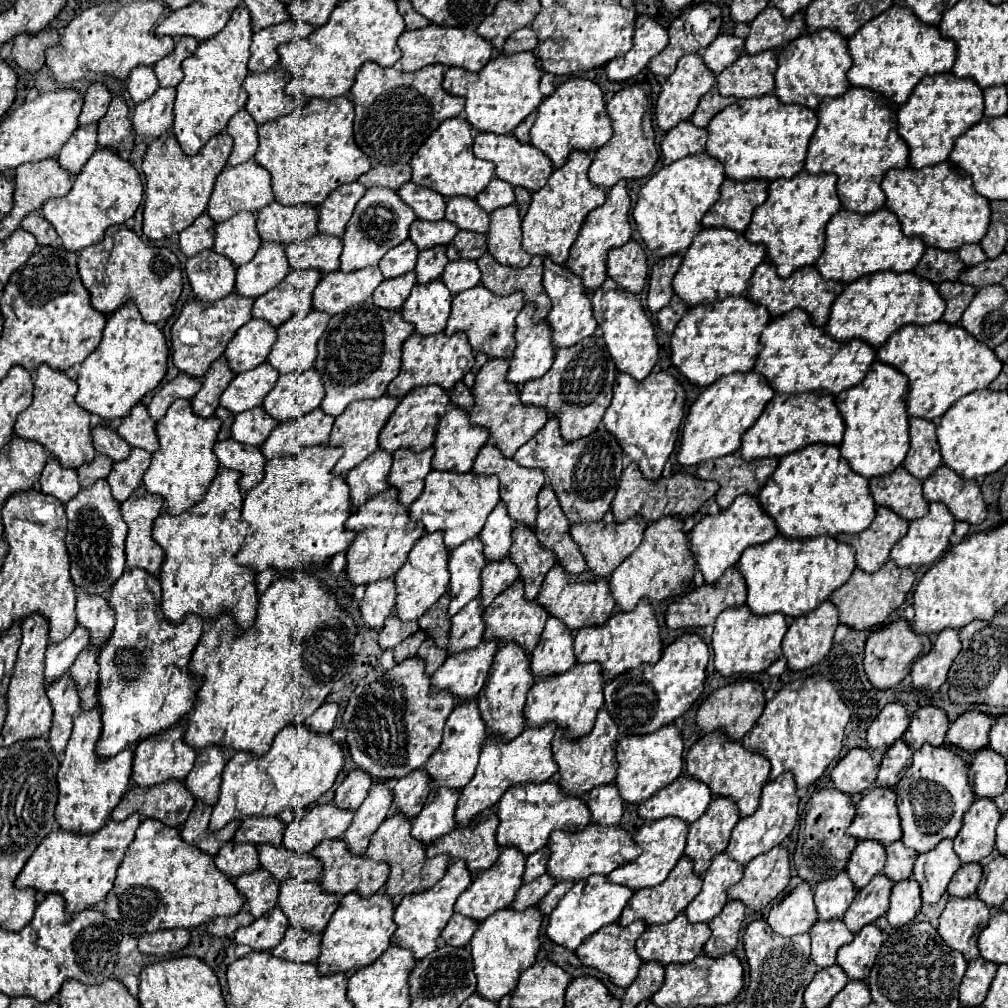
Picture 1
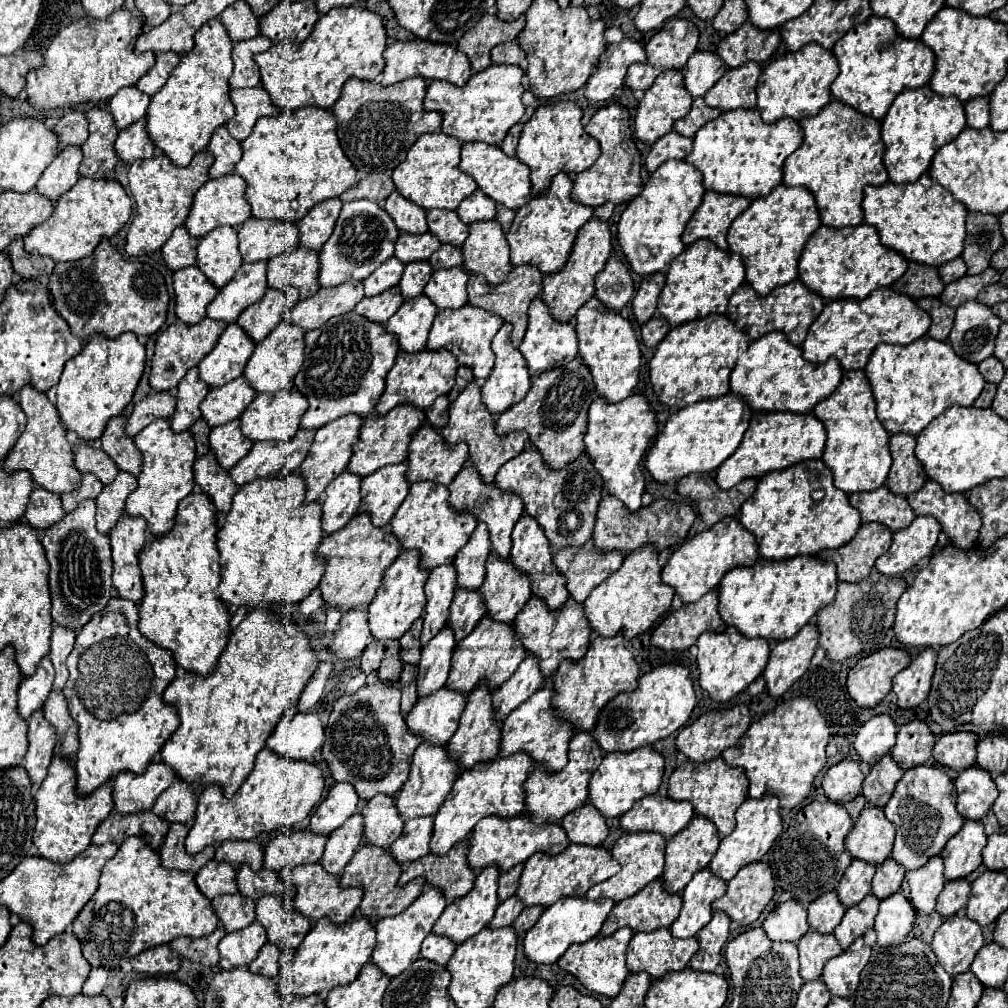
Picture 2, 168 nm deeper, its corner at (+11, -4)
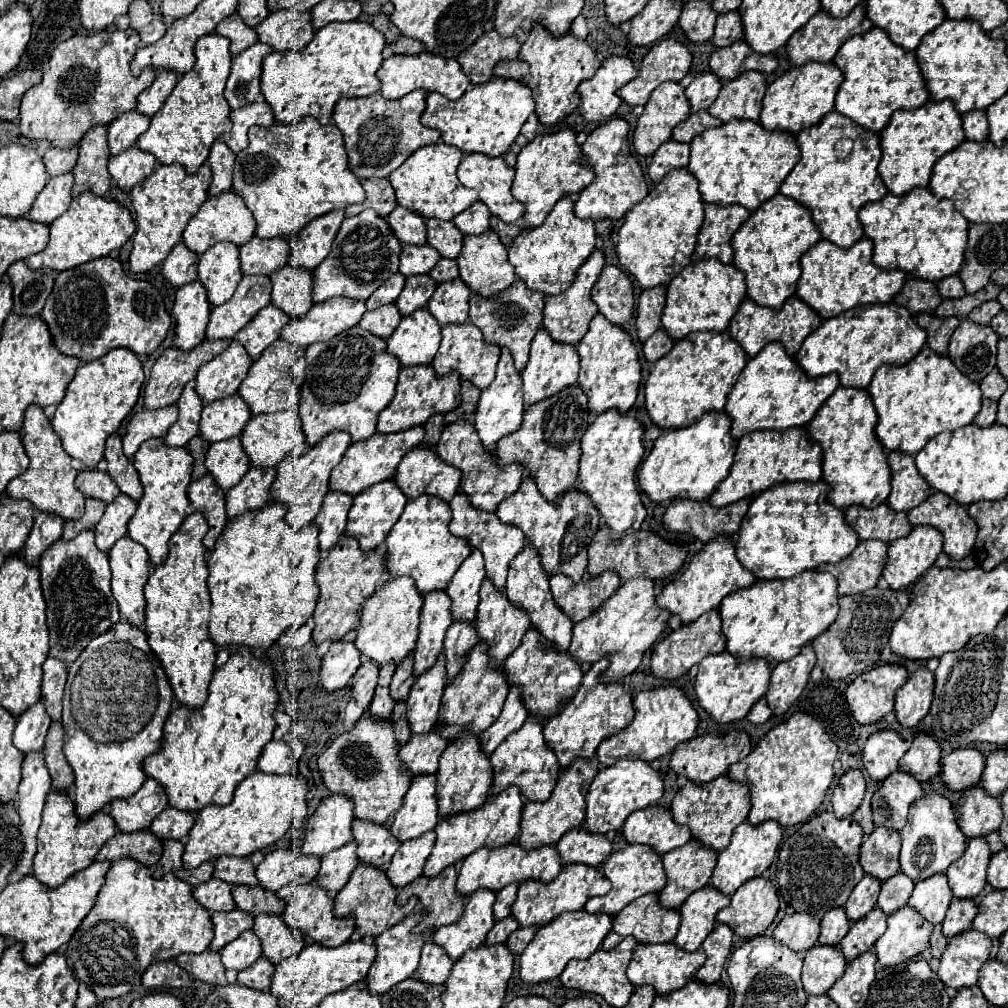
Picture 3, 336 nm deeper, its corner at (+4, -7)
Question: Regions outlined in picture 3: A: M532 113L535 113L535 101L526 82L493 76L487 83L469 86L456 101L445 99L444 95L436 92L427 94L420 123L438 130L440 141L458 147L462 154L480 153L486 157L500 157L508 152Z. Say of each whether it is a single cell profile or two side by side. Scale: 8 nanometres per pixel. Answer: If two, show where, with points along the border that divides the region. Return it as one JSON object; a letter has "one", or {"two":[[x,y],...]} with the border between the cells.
{"A":"one"}

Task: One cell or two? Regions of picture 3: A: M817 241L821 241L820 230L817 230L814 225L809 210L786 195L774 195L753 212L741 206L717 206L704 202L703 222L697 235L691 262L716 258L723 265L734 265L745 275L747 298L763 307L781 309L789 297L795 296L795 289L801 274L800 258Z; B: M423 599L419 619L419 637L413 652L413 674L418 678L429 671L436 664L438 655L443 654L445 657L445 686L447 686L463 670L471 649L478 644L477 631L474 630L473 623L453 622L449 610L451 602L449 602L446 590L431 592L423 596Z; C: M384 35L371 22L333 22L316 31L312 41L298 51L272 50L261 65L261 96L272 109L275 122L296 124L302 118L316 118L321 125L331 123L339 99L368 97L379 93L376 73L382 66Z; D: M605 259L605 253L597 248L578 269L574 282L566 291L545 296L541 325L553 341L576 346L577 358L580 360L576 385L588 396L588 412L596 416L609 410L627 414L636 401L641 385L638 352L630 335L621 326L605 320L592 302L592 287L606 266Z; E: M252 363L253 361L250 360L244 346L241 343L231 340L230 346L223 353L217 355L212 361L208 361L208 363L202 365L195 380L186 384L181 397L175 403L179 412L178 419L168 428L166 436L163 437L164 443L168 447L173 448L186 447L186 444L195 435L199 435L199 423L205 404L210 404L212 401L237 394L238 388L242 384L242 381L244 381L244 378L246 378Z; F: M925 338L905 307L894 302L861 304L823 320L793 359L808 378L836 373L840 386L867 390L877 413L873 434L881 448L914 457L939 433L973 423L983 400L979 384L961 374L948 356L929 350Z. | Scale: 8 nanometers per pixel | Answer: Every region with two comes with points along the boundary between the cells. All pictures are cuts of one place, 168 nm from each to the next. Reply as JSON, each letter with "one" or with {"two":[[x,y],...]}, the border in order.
{"A":{"two":[[751,212],[731,235],[729,243],[732,249],[731,263]]},"B":{"two":[[452,621],[445,631],[441,653]]},"C":"one","D":{"two":[[599,314],[590,321],[586,332],[576,345]]},"E":{"two":[[195,380],[195,392],[205,403]]},"F":{"two":[[925,345],[908,362],[902,365],[881,366],[874,373],[866,387],[867,389]]}}

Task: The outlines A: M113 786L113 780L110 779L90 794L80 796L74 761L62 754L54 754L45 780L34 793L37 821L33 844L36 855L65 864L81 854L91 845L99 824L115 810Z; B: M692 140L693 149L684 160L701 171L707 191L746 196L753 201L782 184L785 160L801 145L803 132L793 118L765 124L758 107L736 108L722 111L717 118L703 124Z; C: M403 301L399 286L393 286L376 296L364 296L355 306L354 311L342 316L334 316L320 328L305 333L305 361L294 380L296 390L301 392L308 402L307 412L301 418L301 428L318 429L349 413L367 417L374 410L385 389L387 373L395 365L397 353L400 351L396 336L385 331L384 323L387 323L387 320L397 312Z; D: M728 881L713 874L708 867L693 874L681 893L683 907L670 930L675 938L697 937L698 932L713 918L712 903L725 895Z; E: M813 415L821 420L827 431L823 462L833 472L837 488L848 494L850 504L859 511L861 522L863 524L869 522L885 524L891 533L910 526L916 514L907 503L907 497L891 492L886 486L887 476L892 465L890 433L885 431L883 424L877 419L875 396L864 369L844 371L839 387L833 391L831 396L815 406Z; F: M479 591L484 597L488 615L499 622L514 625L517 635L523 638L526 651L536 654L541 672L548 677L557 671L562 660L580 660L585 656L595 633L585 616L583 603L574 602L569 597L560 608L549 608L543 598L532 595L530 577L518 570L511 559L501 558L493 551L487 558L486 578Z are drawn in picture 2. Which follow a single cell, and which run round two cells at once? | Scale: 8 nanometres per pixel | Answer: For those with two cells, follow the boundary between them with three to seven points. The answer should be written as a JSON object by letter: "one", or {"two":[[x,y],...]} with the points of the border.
{"A":"one","B":"one","C":{"two":[[353,311],[372,321],[383,324]]},"D":"one","E":{"two":[[885,485],[883,484],[870,490],[858,490],[848,495]]},"F":{"two":[[532,595],[518,611],[513,623]]}}

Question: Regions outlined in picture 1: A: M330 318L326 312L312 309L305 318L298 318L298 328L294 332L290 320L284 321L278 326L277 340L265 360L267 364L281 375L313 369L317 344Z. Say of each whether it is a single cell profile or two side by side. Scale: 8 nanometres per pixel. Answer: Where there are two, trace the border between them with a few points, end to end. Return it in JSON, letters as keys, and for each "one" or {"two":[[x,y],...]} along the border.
{"A":"one"}

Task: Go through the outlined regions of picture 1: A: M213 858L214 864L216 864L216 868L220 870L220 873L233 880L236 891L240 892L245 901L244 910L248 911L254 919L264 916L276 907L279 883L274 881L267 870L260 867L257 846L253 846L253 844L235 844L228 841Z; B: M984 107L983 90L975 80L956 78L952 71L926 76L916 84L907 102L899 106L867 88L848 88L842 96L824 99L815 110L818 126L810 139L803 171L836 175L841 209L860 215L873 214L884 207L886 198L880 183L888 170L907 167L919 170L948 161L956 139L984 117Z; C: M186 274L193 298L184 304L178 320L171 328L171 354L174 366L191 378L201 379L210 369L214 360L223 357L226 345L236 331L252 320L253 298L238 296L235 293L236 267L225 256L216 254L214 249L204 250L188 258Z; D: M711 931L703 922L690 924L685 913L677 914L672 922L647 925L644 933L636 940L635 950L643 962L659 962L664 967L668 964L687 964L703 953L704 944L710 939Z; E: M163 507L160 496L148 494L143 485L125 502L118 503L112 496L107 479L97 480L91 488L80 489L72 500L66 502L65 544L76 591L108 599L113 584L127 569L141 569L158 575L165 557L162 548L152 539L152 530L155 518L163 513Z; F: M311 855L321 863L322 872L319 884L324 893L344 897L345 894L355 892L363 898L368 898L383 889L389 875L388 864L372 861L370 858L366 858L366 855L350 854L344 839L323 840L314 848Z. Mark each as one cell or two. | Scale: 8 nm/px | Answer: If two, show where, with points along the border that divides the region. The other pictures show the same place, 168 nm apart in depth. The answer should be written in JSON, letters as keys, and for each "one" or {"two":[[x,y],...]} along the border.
{"A":{"two":[[261,867],[254,871],[240,874],[233,881]]},"B":{"two":[[898,106],[896,109],[897,133],[907,146],[909,166]]},"C":{"two":[[234,292],[231,291],[218,299],[207,302],[193,298]]},"D":"one","E":{"two":[[121,503],[120,513],[126,524],[124,552],[127,568]]},"F":"one"}

